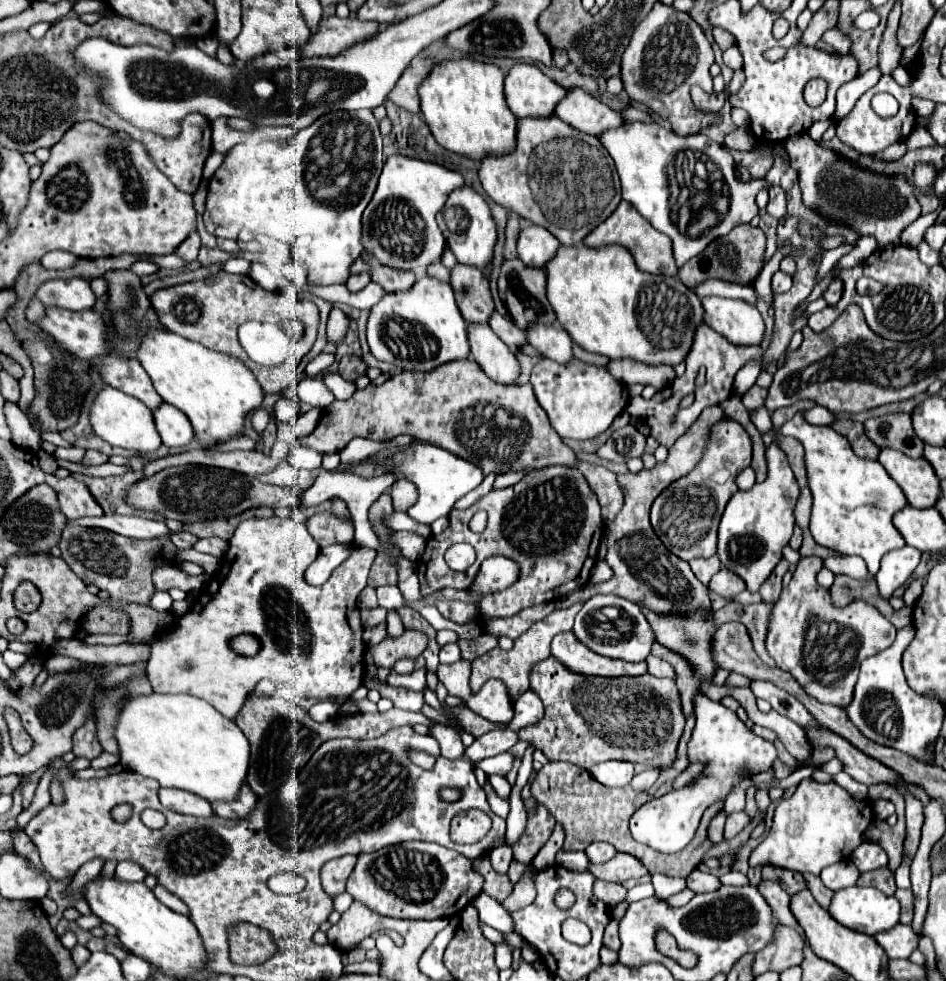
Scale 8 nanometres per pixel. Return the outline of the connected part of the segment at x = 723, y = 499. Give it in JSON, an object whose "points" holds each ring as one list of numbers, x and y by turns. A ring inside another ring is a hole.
{"points":[[735,420,711,428,709,446,701,462,683,478,669,484,651,506,651,526,669,552,681,560,709,558,717,552,717,526,725,504,737,492,735,476,751,464,751,436]]}

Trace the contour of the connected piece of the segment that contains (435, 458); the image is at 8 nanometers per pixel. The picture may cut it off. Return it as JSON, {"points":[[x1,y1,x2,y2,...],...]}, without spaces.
{"points":[[413,442,409,446,403,446,399,452,391,454,389,458,383,458,381,464,397,480,403,478,403,480,415,482,415,488,419,490,419,498,407,510,407,514,419,522,425,522,425,524,431,524,433,520,447,516,451,512,453,504,461,496,465,496,469,490,479,486,483,480,483,474,475,464,471,464,463,458,457,458,455,454,443,450,435,444,427,444,427,442]]}

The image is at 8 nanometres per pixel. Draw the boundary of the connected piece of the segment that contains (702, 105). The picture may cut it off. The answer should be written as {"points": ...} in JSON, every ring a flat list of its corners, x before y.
{"points":[[691,88,691,98,693,98,693,104,697,110,701,110,703,113,715,113,725,104,727,94,725,92,707,94,701,88]]}

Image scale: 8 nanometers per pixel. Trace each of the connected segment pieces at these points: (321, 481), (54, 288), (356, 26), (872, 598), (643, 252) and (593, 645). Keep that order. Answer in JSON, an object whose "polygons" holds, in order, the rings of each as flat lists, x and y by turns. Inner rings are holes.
{"polygons":[[[323,470,318,475,315,484,301,494,301,504,299,506,317,506,325,500,331,500,331,498,343,498,353,514,353,524,355,524,355,538,353,538,353,546,367,546,367,548,373,548,377,550,379,548,379,540,375,538,375,534,371,532,371,524,367,520,367,510,371,506,371,502,375,502,379,498,381,492,385,492,391,484,395,482,395,478,391,474,381,474,381,476,375,476,375,478,359,478,355,474,349,474,349,472,327,472]],[[83,278,71,280,47,280,37,288,35,298,45,308,67,308,67,310,89,310,95,304,95,294,89,282]],[[355,16,349,18,323,18,319,34,313,34,305,46,297,48,299,56,323,56,349,50,351,46,365,42,381,30,377,22,361,22]],[[837,574,829,592,831,592,831,602,835,602,835,606,847,606,853,600,865,600,871,606,875,606,897,628,903,628,911,622,911,618,909,618,911,608,905,606,903,612,893,612,889,602,881,600,881,596,877,592,877,584,873,578,871,580,853,580,845,574]],[[625,200,617,206,617,210,615,210,603,224,599,224,599,226,583,240,583,244,585,244,585,246,591,246,591,248,595,248,595,246,605,246,605,244,621,244,621,246,625,246,625,248,633,254,633,258,635,258,639,270,649,272,649,274,661,274,661,276,675,276,675,274,677,274,677,266,675,266,673,250,671,250,671,240,669,240,665,234,661,234,659,230,655,230,655,228,653,228,629,202,625,202]],[[597,594,597,596,589,598,575,616,573,632,579,638,579,642,583,642,589,650,595,650,595,654,603,654,607,658,617,658,617,660,627,660,627,662,647,660,647,656,651,654,651,646,655,642,655,634,651,630,651,624,647,622,647,618,641,612,641,606,635,602,629,602,625,598,619,598,615,594],[603,606,615,606,615,608,623,610,627,614,627,620,629,620,629,630,623,630,623,632,619,632,619,630,601,630,601,632,587,630,587,618,591,618,595,614,593,610,599,610]]]}

